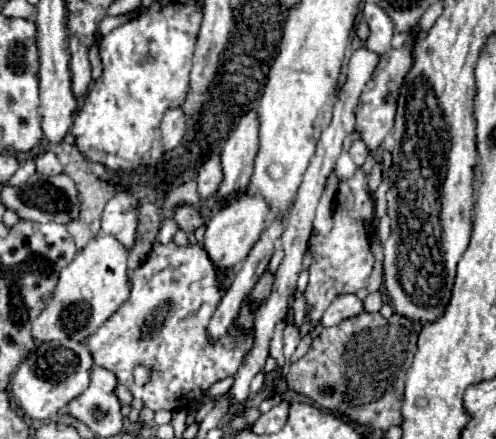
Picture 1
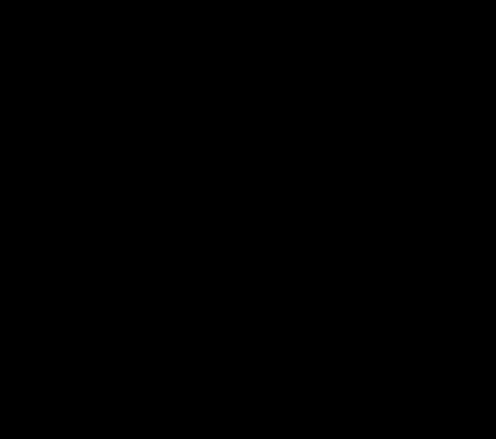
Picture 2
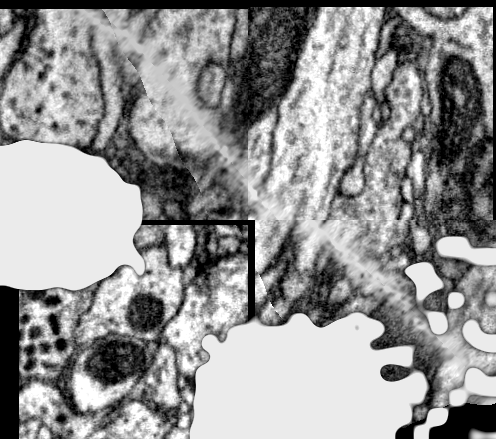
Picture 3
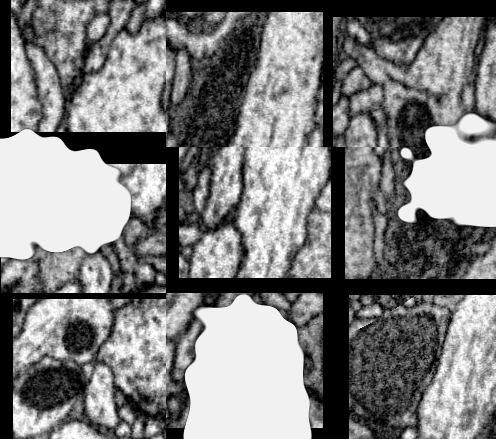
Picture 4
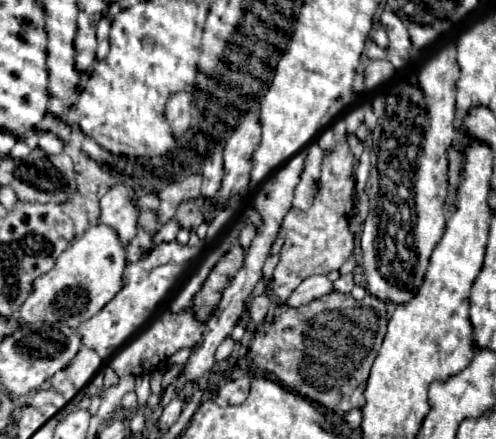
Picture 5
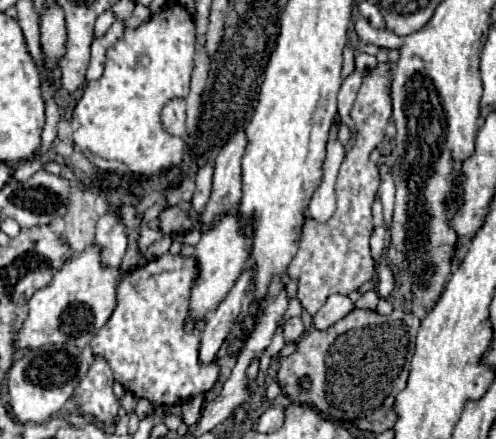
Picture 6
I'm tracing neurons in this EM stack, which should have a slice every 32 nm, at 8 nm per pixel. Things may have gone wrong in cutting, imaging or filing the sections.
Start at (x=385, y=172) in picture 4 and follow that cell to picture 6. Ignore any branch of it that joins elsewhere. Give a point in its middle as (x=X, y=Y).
(x=388, y=190)

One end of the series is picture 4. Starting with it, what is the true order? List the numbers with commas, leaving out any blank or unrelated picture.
4, 3, 6, 5, 1

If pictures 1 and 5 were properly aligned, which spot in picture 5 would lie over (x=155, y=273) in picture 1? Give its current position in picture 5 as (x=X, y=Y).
(x=156, y=267)

